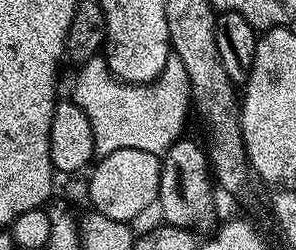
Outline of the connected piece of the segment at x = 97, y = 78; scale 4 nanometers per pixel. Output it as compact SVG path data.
M95 57L81 64L72 100L87 114L94 134L94 154L100 157L103 151L116 153L116 149L144 149L161 156L178 139L183 138L186 118L192 115L190 82L184 69L184 61L171 57L156 79L150 83L123 83L108 69L105 58Z

